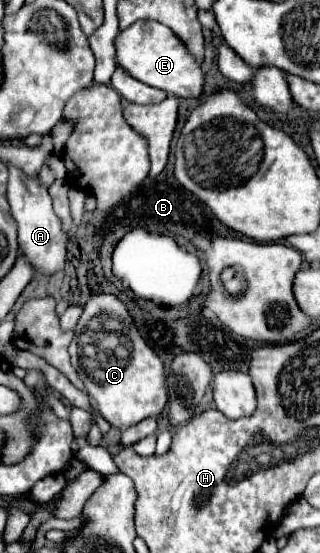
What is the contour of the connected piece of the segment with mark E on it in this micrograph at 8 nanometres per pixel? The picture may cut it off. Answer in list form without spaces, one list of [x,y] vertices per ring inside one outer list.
[[[136,21],[116,39],[116,65],[124,67],[138,81],[172,93],[176,97],[200,97],[204,91],[204,71],[200,61],[188,53],[184,41],[166,25],[158,21]]]

